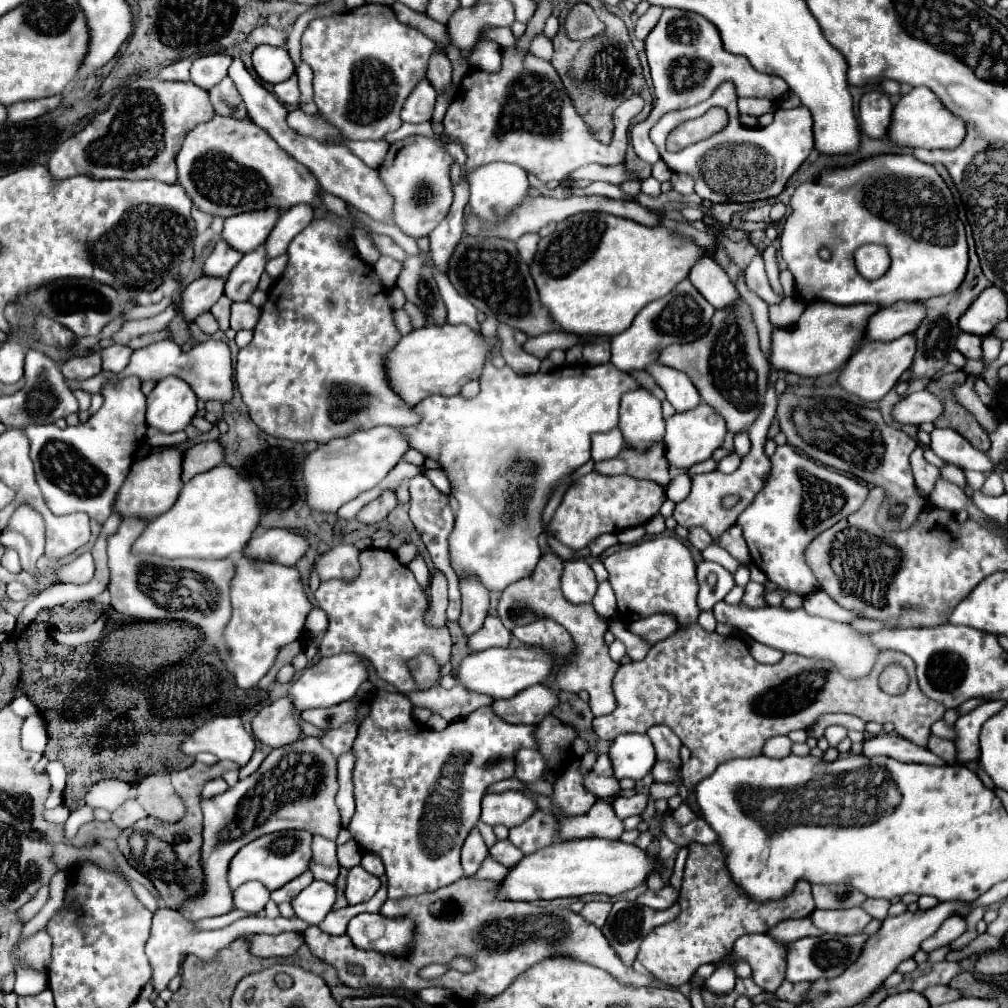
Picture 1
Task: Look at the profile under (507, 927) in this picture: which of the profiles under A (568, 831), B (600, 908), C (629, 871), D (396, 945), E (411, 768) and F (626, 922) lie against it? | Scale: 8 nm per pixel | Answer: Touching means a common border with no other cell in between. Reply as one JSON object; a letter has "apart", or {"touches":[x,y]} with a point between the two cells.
{"A":"apart","B":{"touches":[589,921]},"C":{"touches":[519,900]},"D":{"touches":[387,952]},"E":{"touches":[426,891]},"F":{"touches":[614,949]}}

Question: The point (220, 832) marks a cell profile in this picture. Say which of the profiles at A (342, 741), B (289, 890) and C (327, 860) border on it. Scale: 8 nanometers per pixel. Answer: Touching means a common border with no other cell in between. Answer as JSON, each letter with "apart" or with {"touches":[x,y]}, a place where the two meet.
{"A":{"touches":[328,748]},"B":"apart","C":{"touches":[324,837]}}

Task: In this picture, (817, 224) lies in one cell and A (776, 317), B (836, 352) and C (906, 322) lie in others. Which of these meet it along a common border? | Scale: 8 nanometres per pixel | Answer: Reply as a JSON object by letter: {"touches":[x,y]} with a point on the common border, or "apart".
{"A":{"touches":[799,300]},"B":{"touches":[843,305]},"C":{"touches":[902,300]}}

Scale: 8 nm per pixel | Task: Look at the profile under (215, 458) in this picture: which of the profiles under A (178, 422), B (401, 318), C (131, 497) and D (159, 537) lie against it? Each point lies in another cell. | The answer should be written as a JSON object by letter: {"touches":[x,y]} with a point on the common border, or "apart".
{"A":"apart","B":"apart","C":{"touches":[181,467]},"D":{"touches":[203,472]}}

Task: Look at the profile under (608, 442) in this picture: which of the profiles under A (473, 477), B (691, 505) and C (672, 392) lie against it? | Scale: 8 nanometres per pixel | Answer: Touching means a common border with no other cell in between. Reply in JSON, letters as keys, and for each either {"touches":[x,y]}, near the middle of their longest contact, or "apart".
{"A":{"touches":[596,434]},"B":"apart","C":"apart"}

